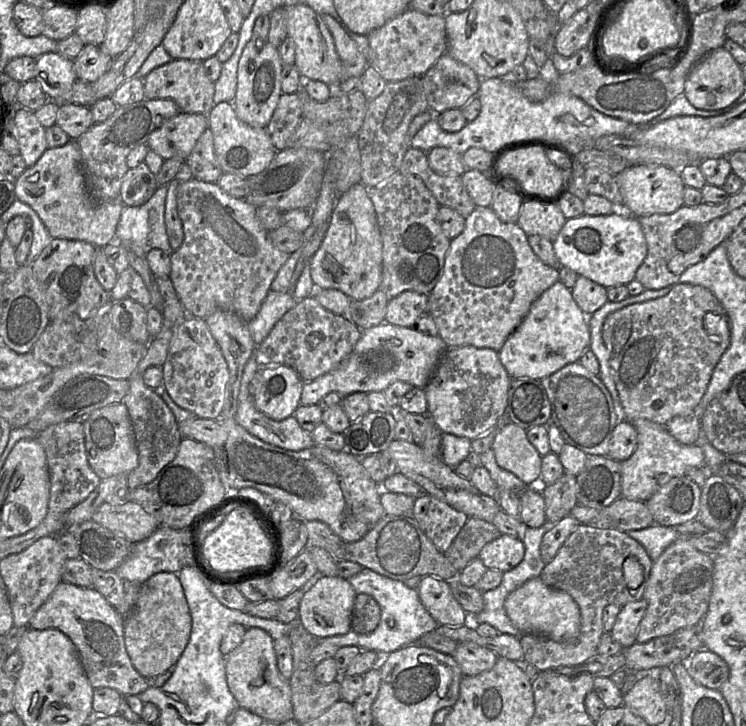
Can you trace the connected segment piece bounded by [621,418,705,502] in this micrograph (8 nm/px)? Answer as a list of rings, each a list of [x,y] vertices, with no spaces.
[[[647,419],[630,421],[636,428],[637,447],[630,458],[621,462],[621,496],[646,502],[663,484],[674,477],[684,476],[687,468],[705,468],[703,450],[695,445],[678,442],[666,429],[666,426]]]

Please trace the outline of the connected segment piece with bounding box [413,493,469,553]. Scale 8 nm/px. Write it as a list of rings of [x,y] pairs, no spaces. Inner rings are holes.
[[[427,493],[415,498],[413,517],[425,535],[443,553],[469,519],[465,513]]]

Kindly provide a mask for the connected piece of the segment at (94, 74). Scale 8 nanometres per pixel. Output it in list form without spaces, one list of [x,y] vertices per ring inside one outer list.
[[[85,44],[78,56],[73,60],[73,67],[77,79],[93,83],[106,73],[113,59],[100,46]]]

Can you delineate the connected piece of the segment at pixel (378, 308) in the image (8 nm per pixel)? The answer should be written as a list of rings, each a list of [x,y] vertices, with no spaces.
[[[378,289],[369,298],[351,300],[342,316],[355,323],[361,330],[371,328],[385,322],[389,300],[383,291]]]

